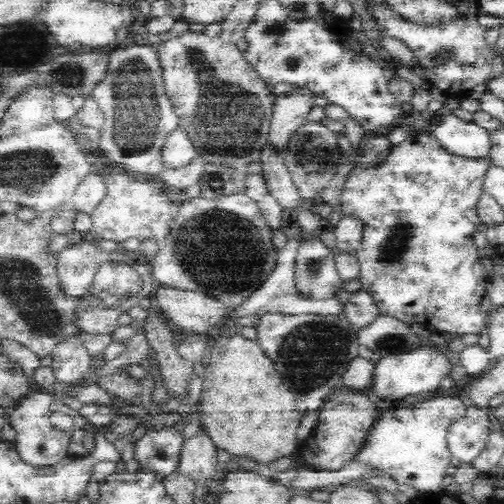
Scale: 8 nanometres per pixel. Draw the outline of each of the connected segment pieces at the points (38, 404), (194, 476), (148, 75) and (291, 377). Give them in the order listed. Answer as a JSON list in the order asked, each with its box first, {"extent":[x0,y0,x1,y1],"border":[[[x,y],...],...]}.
[{"extent":[8,392,77,467],"border":[[[36,392],[20,398],[8,417],[8,423],[16,430],[13,443],[20,459],[36,467],[50,466],[68,459],[67,450],[71,443],[71,432],[76,428],[74,416],[77,413],[53,394]]]},{"extent":[176,425,221,493],"border":[[[201,425],[196,437],[184,440],[176,471],[189,476],[196,486],[203,486],[210,493],[216,493],[216,485],[221,478],[216,472],[216,450],[216,445]]]},{"extent":[91,42,179,180],"border":[[[141,42],[136,44],[118,43],[118,49],[109,55],[108,72],[91,92],[92,98],[98,103],[104,115],[104,122],[97,140],[99,150],[102,151],[107,164],[123,168],[132,176],[143,176],[159,180],[161,172],[165,169],[162,164],[162,150],[169,134],[179,127],[179,118],[172,110],[167,99],[162,67],[159,61],[158,45],[147,46]]]},{"extent":[256,314,359,414],"border":[[[266,314],[259,318],[256,341],[295,395],[297,410],[302,414],[316,412],[334,387],[342,383],[350,361],[358,357],[359,331],[343,315]]]}]

